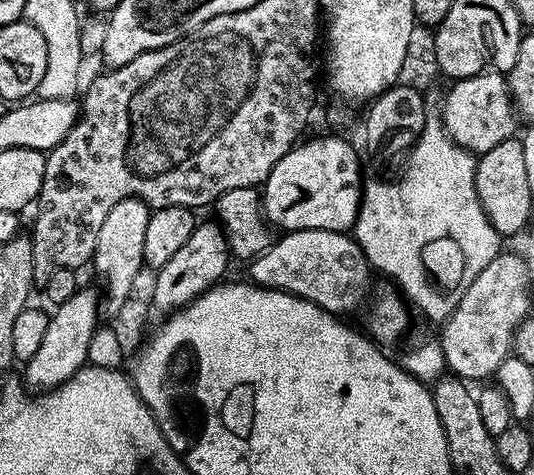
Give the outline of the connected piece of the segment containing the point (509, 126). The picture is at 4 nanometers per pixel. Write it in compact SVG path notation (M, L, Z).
M486 69L482 74L474 74L450 83L447 95L443 98L441 125L447 129L447 135L457 145L478 156L489 152L501 140L516 137L515 118L517 111L511 100L511 90L506 77L500 71Z

